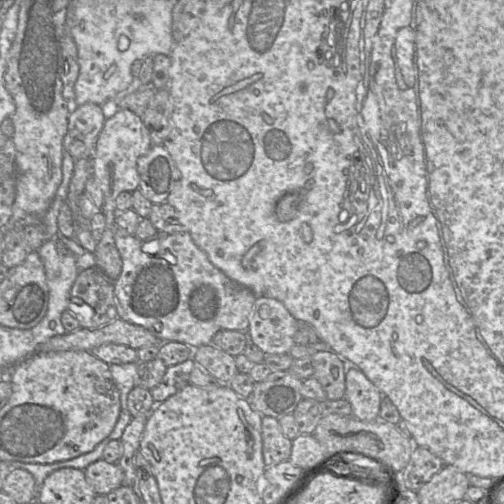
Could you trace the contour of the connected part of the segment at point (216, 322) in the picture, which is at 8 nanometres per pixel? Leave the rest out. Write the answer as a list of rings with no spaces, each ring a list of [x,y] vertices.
[[[179,223],[166,225],[146,240],[139,240],[116,227],[114,241],[122,260],[121,273],[113,281],[117,318],[144,327],[161,342],[181,342],[192,349],[211,344],[218,331],[248,330],[256,300],[254,293],[216,268]]]

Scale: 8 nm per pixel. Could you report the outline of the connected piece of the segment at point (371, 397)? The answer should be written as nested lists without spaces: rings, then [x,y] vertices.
[[[358,367],[346,372],[344,399],[350,403],[353,417],[365,422],[378,418],[382,394]]]

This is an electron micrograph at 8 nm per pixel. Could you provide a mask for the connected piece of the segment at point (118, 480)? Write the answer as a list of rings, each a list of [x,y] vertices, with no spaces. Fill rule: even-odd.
[[[99,459],[84,469],[87,483],[97,495],[107,495],[123,484],[124,473],[118,463]]]

